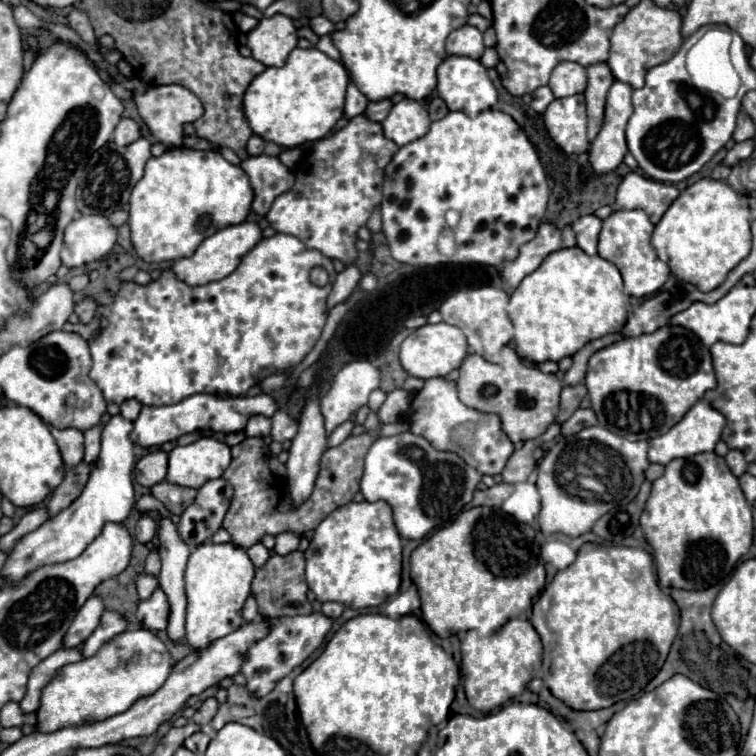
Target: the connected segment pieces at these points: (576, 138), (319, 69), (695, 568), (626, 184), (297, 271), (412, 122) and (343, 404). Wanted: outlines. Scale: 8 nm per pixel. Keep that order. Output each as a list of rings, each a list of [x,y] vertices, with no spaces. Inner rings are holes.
[[[582,94],[556,98],[544,112],[544,124],[552,140],[566,154],[588,152],[590,142],[586,138],[586,108]]]
[[[294,48],[282,68],[266,68],[244,94],[244,114],[254,134],[294,148],[324,138],[344,114],[348,72],[342,62],[328,58],[318,48]]]
[[[714,452],[666,464],[664,476],[652,482],[652,494],[640,526],[654,550],[662,588],[704,590],[730,578],[736,562],[750,550],[754,520],[738,478]]]
[[[638,172],[624,176],[616,192],[616,206],[624,210],[640,208],[650,216],[652,224],[658,224],[668,206],[676,200],[678,190],[666,182],[644,178]]]
[[[274,234],[270,238],[262,238],[242,258],[242,262],[238,264],[238,268],[230,276],[226,276],[224,280],[218,280],[218,282],[210,282],[206,286],[194,286],[192,288],[192,286],[182,284],[170,270],[166,270],[166,272],[162,272],[162,276],[158,280],[154,280],[148,286],[138,286],[134,282],[122,282],[122,288],[118,290],[116,300],[112,302],[110,308],[108,306],[98,306],[98,310],[94,314],[94,320],[90,324],[82,326],[80,322],[78,324],[66,322],[62,330],[64,332],[80,334],[88,342],[90,354],[92,354],[90,378],[98,384],[98,388],[102,390],[104,400],[108,404],[122,404],[124,400],[136,398],[138,402],[148,404],[148,406],[166,406],[166,404],[178,404],[180,400],[188,398],[188,396],[194,396],[194,394],[216,394],[216,392],[226,392],[230,396],[244,396],[262,378],[266,378],[266,376],[270,376],[274,372],[280,372],[280,370],[290,370],[296,364],[300,364],[304,360],[304,356],[314,348],[314,344],[318,342],[318,338],[322,334],[324,322],[326,322],[326,296],[330,294],[330,288],[332,288],[332,280],[334,278],[336,278],[336,270],[334,270],[330,258],[322,256],[318,250],[306,248],[296,236],[290,236],[290,234]],[[314,266],[324,266],[326,268],[326,272],[330,276],[330,282],[326,286],[314,286],[310,282],[310,270]]]
[[[404,98],[402,102],[394,104],[390,114],[382,122],[384,136],[394,140],[398,146],[422,138],[430,130],[430,124],[432,122],[428,118],[426,108],[410,98]]]
[[[368,360],[346,364],[332,380],[328,392],[320,398],[326,434],[346,422],[352,412],[368,404],[368,396],[380,384],[380,372]]]

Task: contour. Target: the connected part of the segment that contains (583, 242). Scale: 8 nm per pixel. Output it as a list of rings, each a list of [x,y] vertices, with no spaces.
[[[594,214],[582,216],[582,218],[574,224],[574,232],[576,232],[578,246],[580,246],[586,254],[596,254],[600,230],[602,230],[602,220],[600,220],[598,216],[594,216]]]

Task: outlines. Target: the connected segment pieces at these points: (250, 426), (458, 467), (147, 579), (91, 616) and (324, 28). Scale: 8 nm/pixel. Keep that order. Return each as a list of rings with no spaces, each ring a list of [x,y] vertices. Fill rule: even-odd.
[[[252,416],[244,428],[246,436],[268,436],[270,434],[270,418],[266,416]]]
[[[402,432],[374,440],[366,454],[360,492],[368,502],[384,500],[392,506],[394,524],[402,538],[422,540],[430,530],[450,524],[462,512],[480,480],[482,474],[470,468],[458,454],[438,452],[426,438]]]
[[[140,574],[136,578],[136,588],[138,588],[140,600],[148,600],[152,596],[152,592],[158,588],[158,578],[152,574]]]
[[[90,596],[86,600],[86,604],[78,610],[76,618],[72,620],[68,632],[64,634],[62,640],[62,648],[80,648],[84,644],[84,640],[94,632],[94,628],[100,622],[100,616],[104,612],[104,604],[102,598],[98,596]]]
[[[316,16],[310,20],[310,28],[318,34],[318,36],[324,36],[324,34],[330,34],[334,30],[334,24],[330,20],[326,20],[324,16]]]

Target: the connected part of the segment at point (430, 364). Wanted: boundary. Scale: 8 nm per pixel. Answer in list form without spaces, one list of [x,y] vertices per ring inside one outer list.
[[[446,322],[440,324],[426,324],[418,330],[414,330],[400,346],[400,364],[402,368],[416,378],[434,378],[434,376],[446,376],[454,368],[458,368],[468,354],[466,336],[460,328],[450,326]]]

